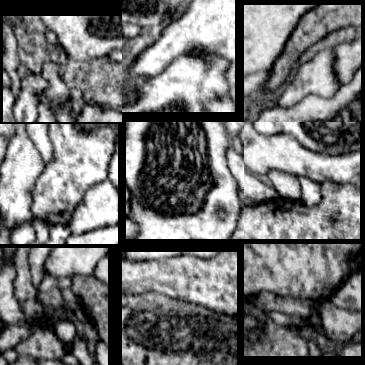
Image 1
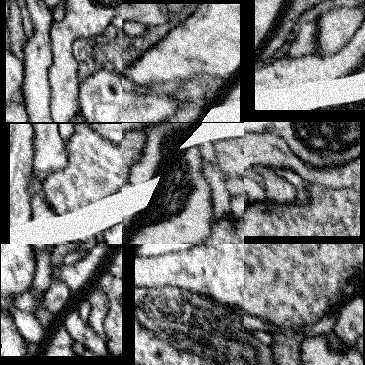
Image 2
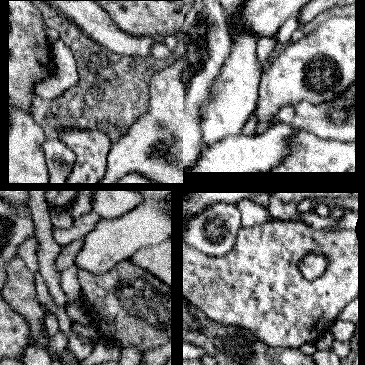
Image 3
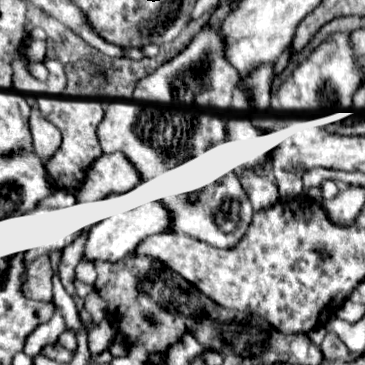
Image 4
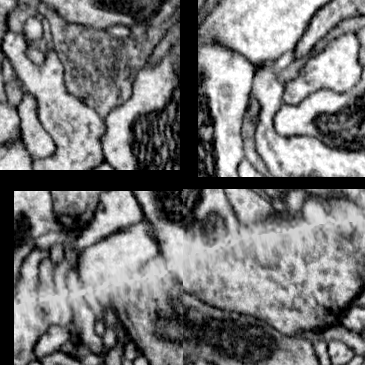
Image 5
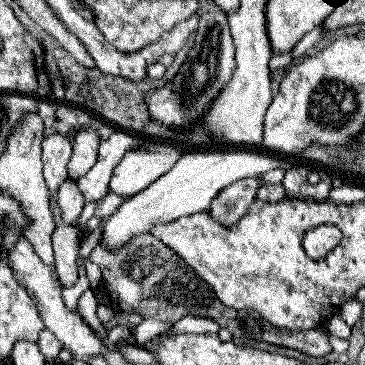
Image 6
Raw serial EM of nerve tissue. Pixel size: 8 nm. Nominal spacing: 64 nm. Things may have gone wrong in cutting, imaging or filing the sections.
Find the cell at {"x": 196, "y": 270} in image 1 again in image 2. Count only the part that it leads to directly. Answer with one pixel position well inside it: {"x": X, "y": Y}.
{"x": 285, "y": 269}

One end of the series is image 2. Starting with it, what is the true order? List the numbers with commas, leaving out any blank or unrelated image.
2, 1, 5, 4, 3, 6

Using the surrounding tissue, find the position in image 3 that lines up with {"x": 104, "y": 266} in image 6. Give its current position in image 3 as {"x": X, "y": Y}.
{"x": 90, "y": 284}

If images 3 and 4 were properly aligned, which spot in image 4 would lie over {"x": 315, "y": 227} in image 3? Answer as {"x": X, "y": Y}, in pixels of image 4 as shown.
{"x": 327, "y": 206}

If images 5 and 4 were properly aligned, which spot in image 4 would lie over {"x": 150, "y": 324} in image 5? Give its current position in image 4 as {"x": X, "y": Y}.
{"x": 134, "y": 311}

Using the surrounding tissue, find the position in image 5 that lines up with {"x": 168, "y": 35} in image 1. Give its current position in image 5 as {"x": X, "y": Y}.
{"x": 168, "y": 33}

